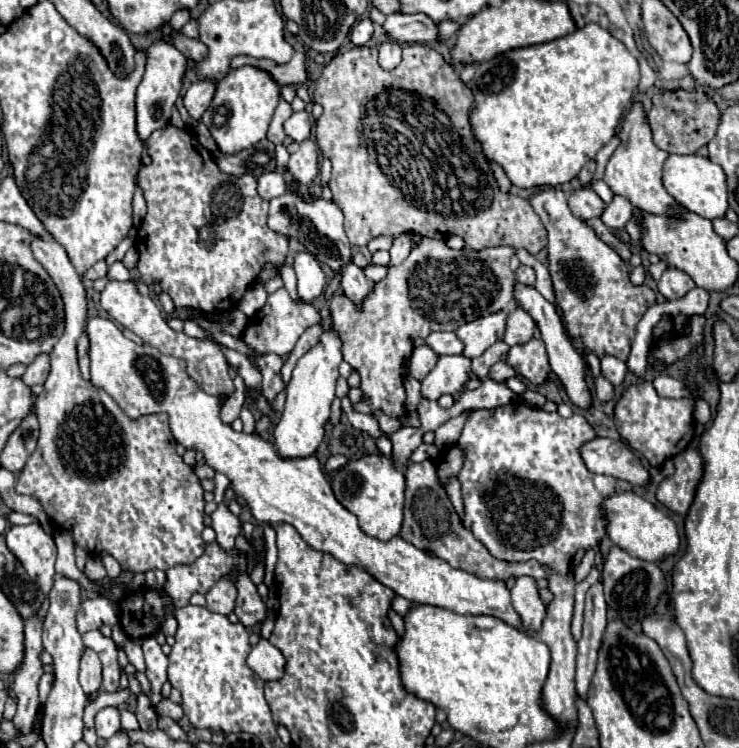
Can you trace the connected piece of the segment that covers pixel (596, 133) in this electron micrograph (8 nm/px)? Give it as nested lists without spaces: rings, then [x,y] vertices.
[[[587,24],[563,38],[515,48],[481,62],[475,72],[475,82],[469,84],[477,104],[471,112],[471,126],[475,138],[483,146],[483,154],[501,164],[515,186],[559,186],[573,180],[579,170],[617,134],[637,86],[639,64],[625,44],[599,24]]]

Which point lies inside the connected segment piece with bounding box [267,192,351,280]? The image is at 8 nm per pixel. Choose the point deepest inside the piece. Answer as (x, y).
(317, 223)

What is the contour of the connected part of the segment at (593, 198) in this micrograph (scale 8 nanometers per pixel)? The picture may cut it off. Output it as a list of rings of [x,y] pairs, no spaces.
[[[579,188],[569,196],[569,208],[573,216],[581,220],[589,220],[603,214],[605,202],[591,188]]]

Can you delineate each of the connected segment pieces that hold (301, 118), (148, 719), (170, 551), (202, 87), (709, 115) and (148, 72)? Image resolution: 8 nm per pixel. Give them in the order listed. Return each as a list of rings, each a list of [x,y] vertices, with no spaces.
[[[306,110],[294,112],[293,116],[285,122],[285,134],[291,136],[295,142],[305,142],[311,136],[311,122]]]
[[[147,694],[137,696],[137,720],[141,724],[141,730],[157,730],[157,712],[155,706],[149,702]]]
[[[33,238],[33,254],[53,278],[65,304],[65,330],[51,350],[51,372],[45,380],[45,390],[37,396],[35,414],[41,426],[37,450],[27,460],[17,480],[17,494],[37,498],[49,522],[61,530],[71,532],[77,546],[91,556],[109,554],[125,572],[169,570],[177,564],[193,564],[203,552],[205,542],[201,532],[205,528],[205,498],[203,486],[195,470],[177,454],[175,438],[169,430],[167,414],[147,414],[137,420],[129,418],[105,390],[81,378],[77,366],[77,338],[87,322],[87,294],[81,276],[75,272],[63,246],[55,240]]]
[[[209,78],[205,80],[197,80],[189,86],[189,90],[183,96],[183,104],[187,108],[187,112],[191,114],[191,118],[201,120],[203,112],[209,108],[209,102],[213,100],[213,94],[217,90],[217,84]]]
[[[697,88],[695,92],[675,90],[653,96],[653,108],[647,114],[647,122],[653,132],[653,142],[661,150],[669,154],[695,154],[715,136],[715,130],[719,126],[719,110],[701,88]]]
[[[161,38],[149,46],[145,74],[141,84],[137,86],[137,132],[141,140],[147,140],[151,132],[169,124],[171,112],[183,88],[185,72],[187,72],[187,58],[167,38]]]

